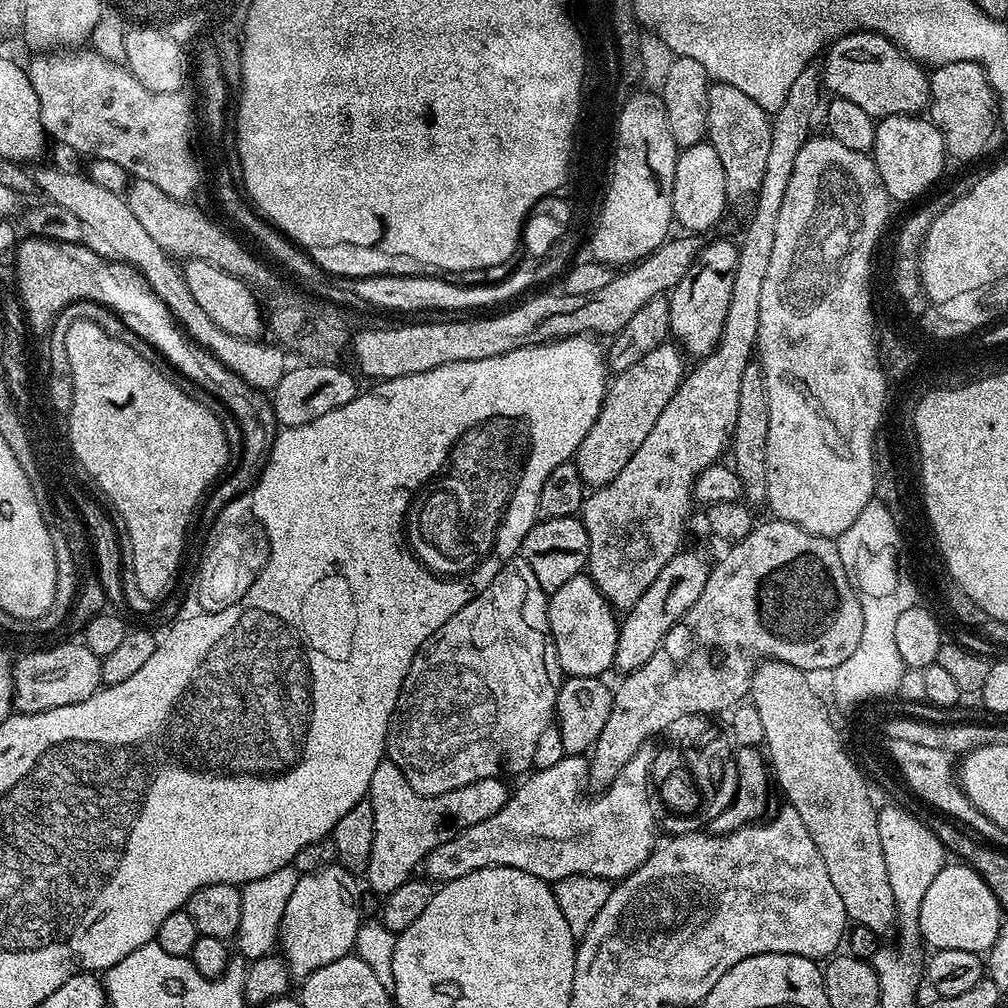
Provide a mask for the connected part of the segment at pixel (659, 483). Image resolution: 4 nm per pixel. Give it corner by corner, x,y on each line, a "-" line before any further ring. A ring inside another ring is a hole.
810,66
806,70
802,70
802,74
798,74
798,79
790,85
790,90
786,94
786,102
782,102
782,106
777,112
771,113
771,142
769,149
769,157
766,158
766,169
762,176
762,186
756,191
754,197
754,205
756,209
752,212
752,217
748,220
748,225
744,228
744,237
738,240
740,253
738,254
738,270
734,273
734,290
730,294
730,310
726,310
726,322
722,326
722,334
716,343
716,349
706,357
699,361
700,364
696,369
689,371
685,375
684,381
678,386
678,390
674,394
674,398
670,398
670,402
666,402
666,410
662,410
662,414
658,414
658,422
654,422
654,430
650,430
650,434
646,434
646,438
642,442
642,446
638,446
638,450
634,450
634,458
630,458
630,462
626,462
626,466
622,466
622,471
618,474
618,478
614,478
614,482
604,484
601,488
589,491
587,493
584,507
582,509
582,519
586,526
586,534
590,538
590,546
588,547
588,567
587,575
592,577
592,580
598,586
598,590
616,610
627,610
634,606
634,602
638,602
638,598
642,598
642,594
646,594
646,586
650,586
650,582
654,582
654,578
658,578
658,574
662,574
662,566
666,566
666,562
670,562
670,558
674,558
676,552
681,551
684,540
684,527
688,524
688,515
694,509
694,497
692,495
692,487
698,478
698,474
702,474
702,470
706,470
709,466
717,463
721,459
720,456
725,455
726,449
729,447
732,431
734,430
734,422
738,418
738,386
742,386
742,373
746,371
746,366
753,363
754,353
756,352
756,339
758,338
758,305
762,303
762,282
766,278
766,270
770,266
770,253
774,251
774,229
778,227
778,210
782,210
782,198
786,198
786,186
789,185
789,180
793,176
794,159
798,156
798,150
802,148
805,142
810,138
812,130
812,115
816,112
816,107
820,104
820,92
822,93
821,69
816,66

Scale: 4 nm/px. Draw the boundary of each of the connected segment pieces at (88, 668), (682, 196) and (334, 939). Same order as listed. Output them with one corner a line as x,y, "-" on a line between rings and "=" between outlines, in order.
83,643
56,644
45,652
28,652
15,661
12,669
12,703
17,713
41,712
54,710
58,706
70,706
90,698
101,687
100,683
101,657
95,656
=
701,142
695,144
694,146
690,146
689,148
683,149
677,155
676,158
676,169
674,170
674,186
672,187
672,214
677,225
680,224
684,227
684,230
687,230
692,234
704,234
707,233
707,228
712,228
716,223
719,222
720,219
724,216
724,207
730,204
730,197
726,194
726,170
722,170
722,161
718,158
718,150
714,150
714,146
707,142
=
333,866
317,872
303,873
299,879
300,881
293,886
288,901
282,905
282,926
278,941
279,951
288,964
291,979
296,982
304,981
307,976
314,974
314,970
322,966
330,966
330,962
349,955
355,949
356,935
362,923
360,908
356,905
356,892
352,889
357,880
353,873
347,872
345,868

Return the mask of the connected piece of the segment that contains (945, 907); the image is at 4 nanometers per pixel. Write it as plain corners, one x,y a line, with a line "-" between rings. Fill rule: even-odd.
948,862
930,882
926,898
920,907
919,935
929,944
929,949
970,950
987,953
994,946
1002,925
1002,909
998,898
986,886
982,877
963,862

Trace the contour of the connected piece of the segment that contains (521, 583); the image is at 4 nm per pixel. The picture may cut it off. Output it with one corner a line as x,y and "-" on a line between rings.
517,554
511,560
507,560
502,570
498,570
494,582
490,582
486,590
482,590
469,604
462,606
462,610
458,610
458,614
454,614
450,622
440,627
421,646
418,654
414,654
402,690
398,694
392,720
388,723
386,756
394,762
394,766
398,766
398,770
402,770
406,782
410,782
415,792
423,796
437,796
446,794
450,790
458,790
462,786
470,786
470,782
478,782
482,778
509,778
508,776
516,775
519,777
532,768
534,746
538,746
538,738
553,723
558,690
562,683
560,663
556,657
556,643
552,641
552,631
548,621
548,598
549,593
544,592
542,586
538,586
538,578
534,578
530,562
526,562
523,556

